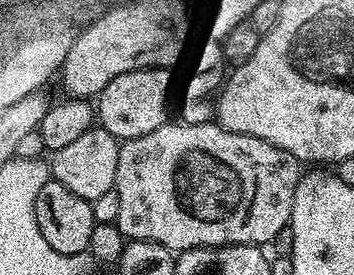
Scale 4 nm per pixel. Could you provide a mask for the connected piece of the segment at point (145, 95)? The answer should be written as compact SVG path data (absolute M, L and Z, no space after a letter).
M161 67L144 68L142 71L126 72L107 81L106 87L96 96L97 122L119 141L152 133L152 129L156 129L168 119L166 98L170 95L170 89L172 93L170 74L169 70Z

